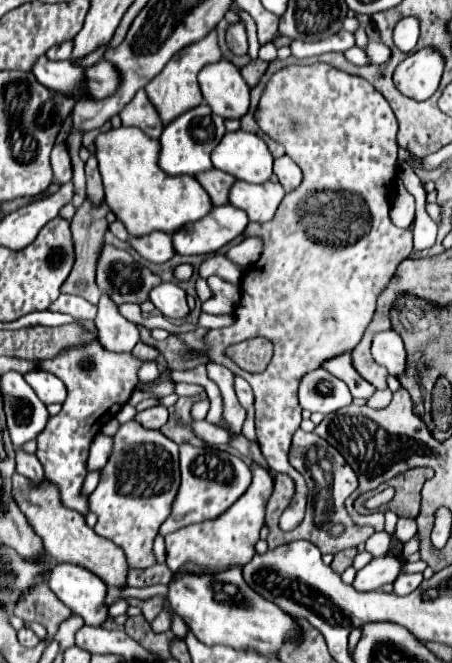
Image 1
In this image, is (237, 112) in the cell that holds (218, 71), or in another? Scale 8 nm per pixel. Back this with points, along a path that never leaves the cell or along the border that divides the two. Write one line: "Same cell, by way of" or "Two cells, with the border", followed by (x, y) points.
Same cell, by way of (222, 93), (237, 109)

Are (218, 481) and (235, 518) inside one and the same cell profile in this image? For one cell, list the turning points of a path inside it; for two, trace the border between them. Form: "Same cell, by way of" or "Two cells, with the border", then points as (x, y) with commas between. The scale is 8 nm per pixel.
Two cells, with the border (165, 537), (191, 524), (213, 521), (220, 518), (221, 514), (230, 510), (249, 489), (252, 482), (252, 469)

